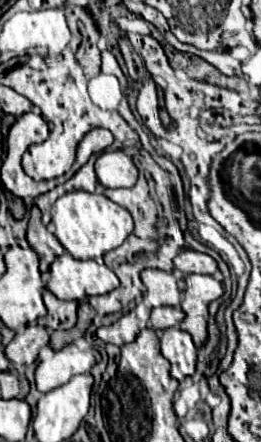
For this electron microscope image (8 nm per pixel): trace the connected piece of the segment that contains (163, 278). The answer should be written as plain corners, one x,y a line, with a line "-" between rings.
146,269
146,271
142,271
142,283
146,285
146,295
144,295
142,303
134,309
136,315
128,313
116,321
116,323
136,323
136,331
146,327
152,307
180,305
180,289
178,289
176,277
172,273
166,273
160,269

